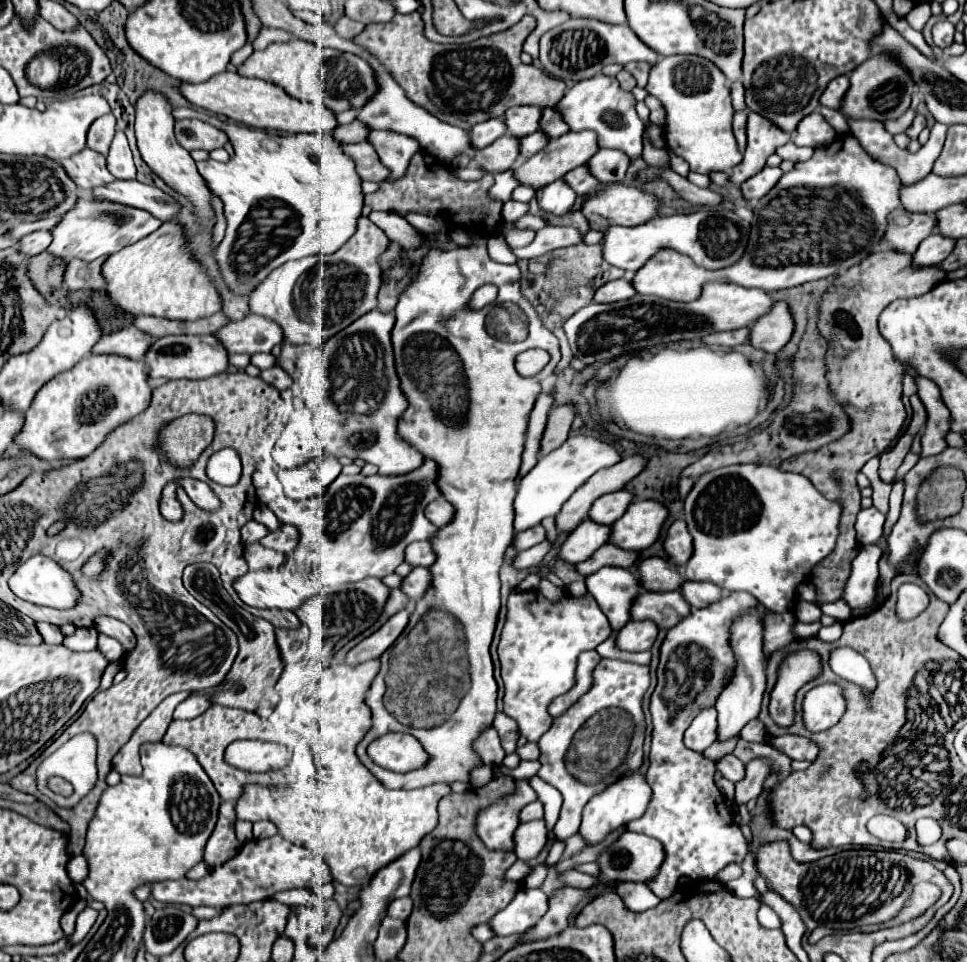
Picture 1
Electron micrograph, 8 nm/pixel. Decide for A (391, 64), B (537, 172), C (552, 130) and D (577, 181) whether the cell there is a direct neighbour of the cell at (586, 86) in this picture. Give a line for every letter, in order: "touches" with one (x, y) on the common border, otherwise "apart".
A: touches (561, 97)
B: touches (589, 130)
C: touches (562, 118)
D: apart

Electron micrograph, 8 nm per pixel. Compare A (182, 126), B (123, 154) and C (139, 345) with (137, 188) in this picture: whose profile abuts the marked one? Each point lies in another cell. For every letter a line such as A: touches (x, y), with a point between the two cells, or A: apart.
A: apart
B: touches (125, 179)
C: apart

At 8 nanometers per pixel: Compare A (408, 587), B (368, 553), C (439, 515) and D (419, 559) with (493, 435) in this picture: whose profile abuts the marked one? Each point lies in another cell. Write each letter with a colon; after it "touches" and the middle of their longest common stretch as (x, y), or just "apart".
A: touches (426, 588)
B: touches (436, 473)
C: touches (452, 507)
D: touches (433, 553)

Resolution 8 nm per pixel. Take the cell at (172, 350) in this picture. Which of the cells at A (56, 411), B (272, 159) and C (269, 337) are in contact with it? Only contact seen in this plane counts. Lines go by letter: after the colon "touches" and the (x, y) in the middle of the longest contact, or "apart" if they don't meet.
A: touches (145, 371)
B: apart
C: touches (221, 345)

